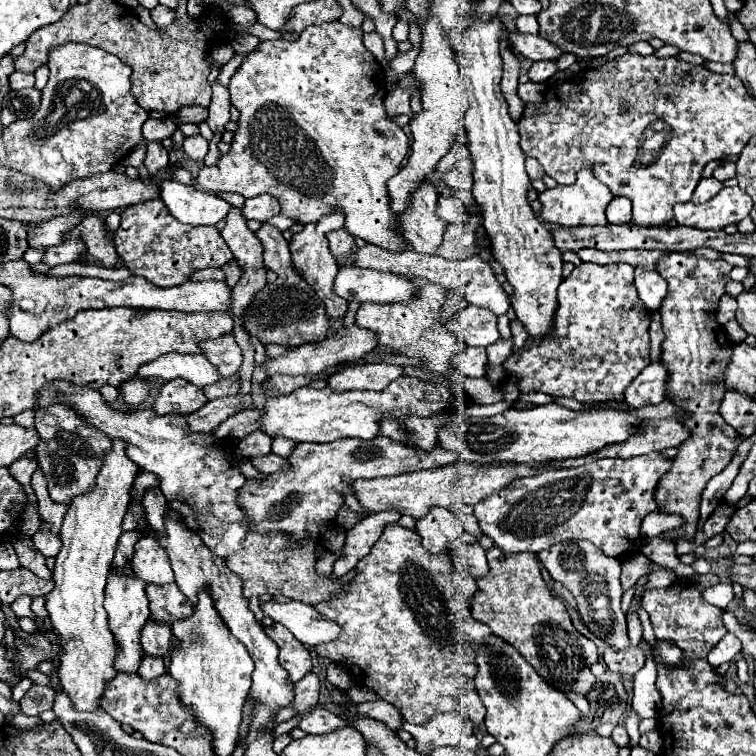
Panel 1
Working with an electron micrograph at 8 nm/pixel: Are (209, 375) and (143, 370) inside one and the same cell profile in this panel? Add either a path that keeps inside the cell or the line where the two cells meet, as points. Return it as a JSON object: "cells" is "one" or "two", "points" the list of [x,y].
{"cells":"one","points":[[196,374]]}

